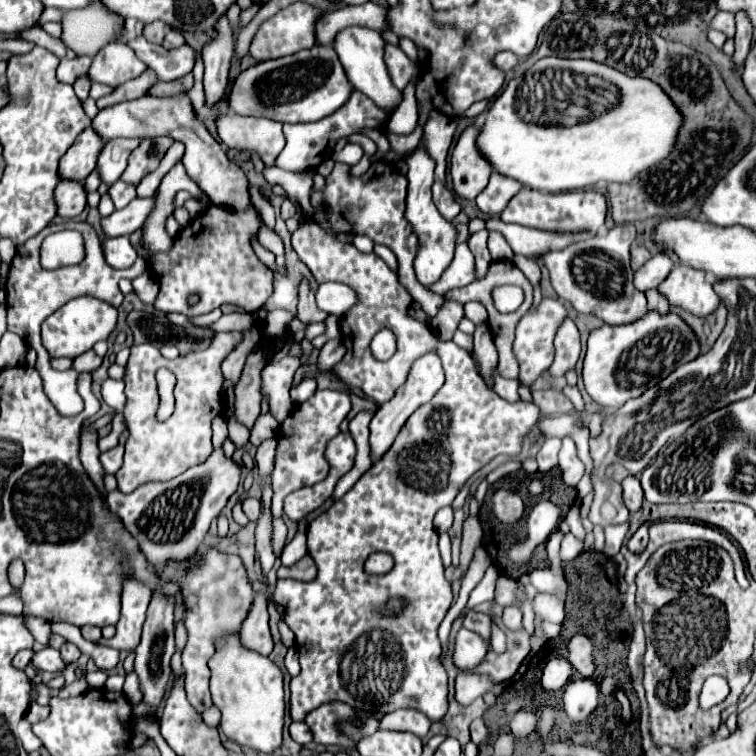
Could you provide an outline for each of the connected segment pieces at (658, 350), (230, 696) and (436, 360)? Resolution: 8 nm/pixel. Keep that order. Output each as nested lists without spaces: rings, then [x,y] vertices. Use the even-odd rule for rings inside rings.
[[[648,311],[648,315],[636,323],[630,325],[602,325],[600,329],[594,329],[588,337],[588,351],[584,357],[584,369],[582,379],[586,393],[600,405],[608,409],[618,409],[628,399],[640,397],[646,389],[654,387],[658,381],[662,381],[666,375],[670,375],[680,363],[688,363],[700,355],[700,345],[692,329],[674,313],[658,315],[656,311]]]
[[[240,633],[222,635],[216,639],[216,653],[208,661],[212,671],[210,693],[214,705],[222,711],[222,733],[254,751],[272,753],[282,743],[284,727],[284,689],[282,689],[282,671],[280,667],[256,651],[248,651],[240,643]]]
[[[430,351],[428,355],[422,355],[420,359],[412,363],[406,383],[396,391],[396,395],[390,401],[378,407],[378,411],[374,413],[370,421],[370,457],[372,459],[380,459],[388,451],[388,447],[392,445],[392,439],[398,435],[406,419],[420,407],[420,403],[428,403],[434,397],[434,393],[442,387],[442,383],[444,383],[444,371],[442,371],[440,357],[436,355],[436,351]]]

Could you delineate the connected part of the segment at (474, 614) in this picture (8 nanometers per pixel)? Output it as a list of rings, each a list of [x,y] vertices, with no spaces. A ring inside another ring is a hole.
[[[468,611],[466,619],[464,619],[464,627],[474,631],[474,633],[480,633],[484,637],[484,641],[490,643],[490,615],[486,613],[478,613],[478,611]]]

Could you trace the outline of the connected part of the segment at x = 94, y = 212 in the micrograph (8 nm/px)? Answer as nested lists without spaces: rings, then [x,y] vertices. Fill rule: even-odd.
[[[90,208],[86,222],[88,222],[91,226],[94,227],[94,229],[96,230],[96,232],[99,235],[100,240],[103,242],[106,239],[106,235],[104,235],[104,233],[101,229],[100,220],[101,220],[101,217],[98,212],[98,209]]]

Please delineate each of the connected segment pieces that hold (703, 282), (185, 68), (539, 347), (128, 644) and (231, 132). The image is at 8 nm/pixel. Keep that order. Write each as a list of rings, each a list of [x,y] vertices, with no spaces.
[[[674,265],[658,293],[668,299],[670,307],[680,307],[696,317],[708,317],[720,305],[706,273],[688,265]]]
[[[144,37],[128,43],[136,55],[156,71],[160,81],[174,81],[188,75],[196,63],[196,51],[190,45],[166,51],[162,45],[152,45]]]
[[[544,297],[540,301],[538,307],[532,307],[518,323],[516,327],[516,337],[514,337],[514,355],[516,355],[516,361],[520,365],[520,375],[518,375],[518,381],[526,387],[532,387],[534,381],[550,367],[554,359],[554,335],[556,335],[556,329],[560,327],[560,323],[568,317],[566,313],[566,307],[560,299],[548,299]]]
[[[126,575],[122,583],[122,615],[116,625],[116,635],[112,639],[102,639],[100,643],[114,647],[118,651],[134,651],[140,643],[142,623],[146,617],[146,607],[150,603],[150,589],[136,579],[134,575]]]
[[[236,113],[216,115],[216,137],[230,149],[256,153],[265,166],[273,166],[285,146],[282,123],[264,117],[242,117]]]

